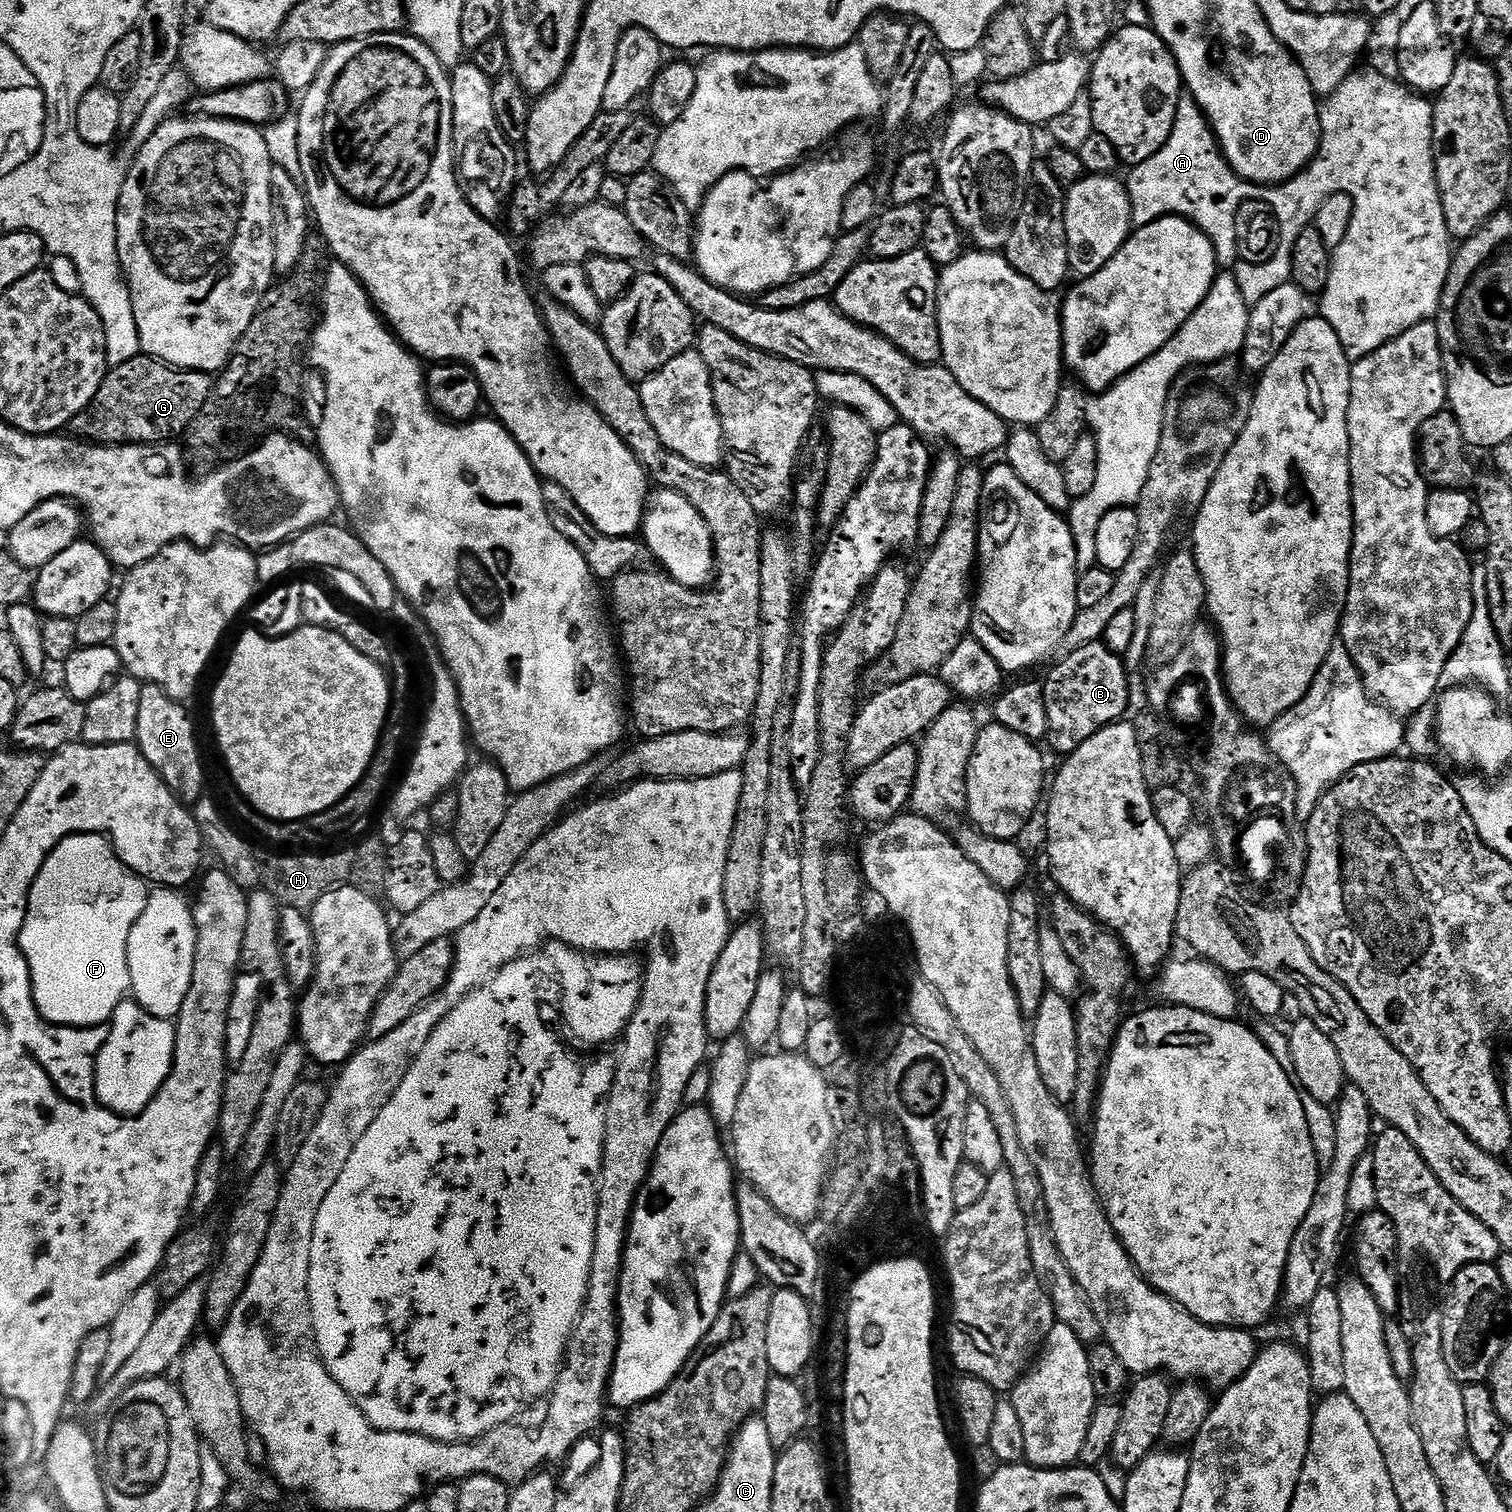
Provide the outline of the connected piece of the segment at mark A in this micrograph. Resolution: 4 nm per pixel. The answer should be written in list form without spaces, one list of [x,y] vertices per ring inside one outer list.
[[[1181,95],[1174,130],[1166,146],[1162,146],[1158,154],[1154,154],[1146,162],[1135,165],[1129,172],[1132,173],[1126,176],[1126,187],[1132,203],[1132,222],[1136,228],[1161,220],[1164,216],[1182,216],[1198,225],[1210,238],[1216,250],[1217,265],[1221,269],[1232,270],[1237,267],[1236,260],[1238,261],[1240,256],[1240,239],[1238,238],[1240,209],[1255,202],[1262,194],[1262,190],[1258,190],[1258,184],[1251,184],[1250,181],[1244,180],[1229,166],[1228,159],[1221,152],[1212,127],[1204,116],[1204,111],[1196,105],[1193,96]]]

